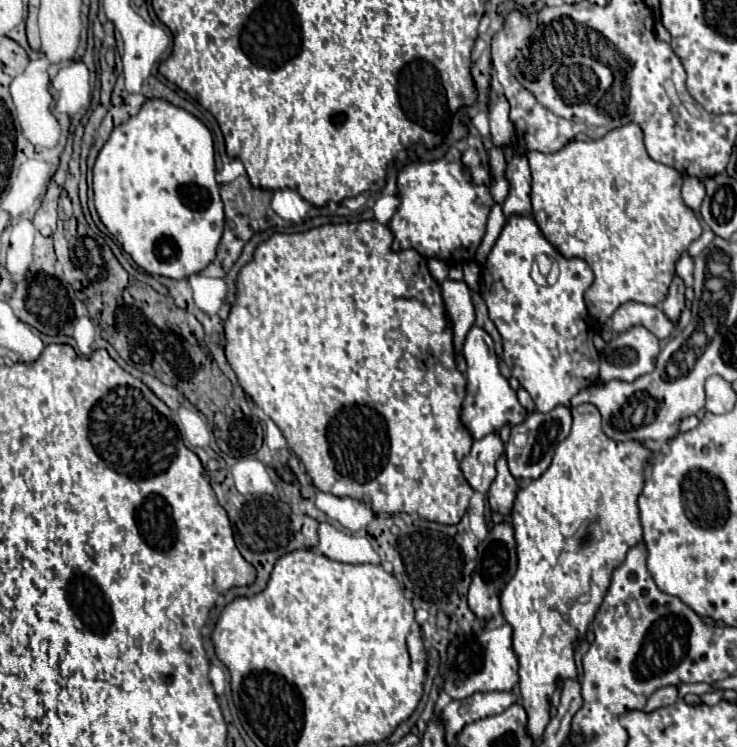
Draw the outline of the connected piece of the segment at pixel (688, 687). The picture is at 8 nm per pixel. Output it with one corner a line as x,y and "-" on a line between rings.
694,683
694,684
685,684
684,688
680,688
680,697
681,695
686,695
688,693
694,693
697,695
703,695
704,693
712,691
712,686
707,683

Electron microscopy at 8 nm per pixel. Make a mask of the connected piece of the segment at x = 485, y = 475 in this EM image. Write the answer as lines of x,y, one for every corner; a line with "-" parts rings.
490,433
480,441
474,441
472,451
462,459
460,469
468,485
478,493
488,493
492,481
496,479
496,461
504,453
504,445
498,433

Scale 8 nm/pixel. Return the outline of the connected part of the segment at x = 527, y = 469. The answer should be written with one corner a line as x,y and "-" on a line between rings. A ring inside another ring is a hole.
556,407
550,413
530,413
524,423
512,427
512,435
514,433
524,433
528,437
528,443
524,447
516,447
514,441
508,441
508,445
506,445
506,457
508,457
510,473
516,479
536,479
536,477
540,477
548,469
548,465
550,465
556,445
568,437
570,425
572,425
570,409

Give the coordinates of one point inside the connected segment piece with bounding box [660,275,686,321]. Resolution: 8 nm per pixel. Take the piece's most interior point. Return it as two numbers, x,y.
674,303

